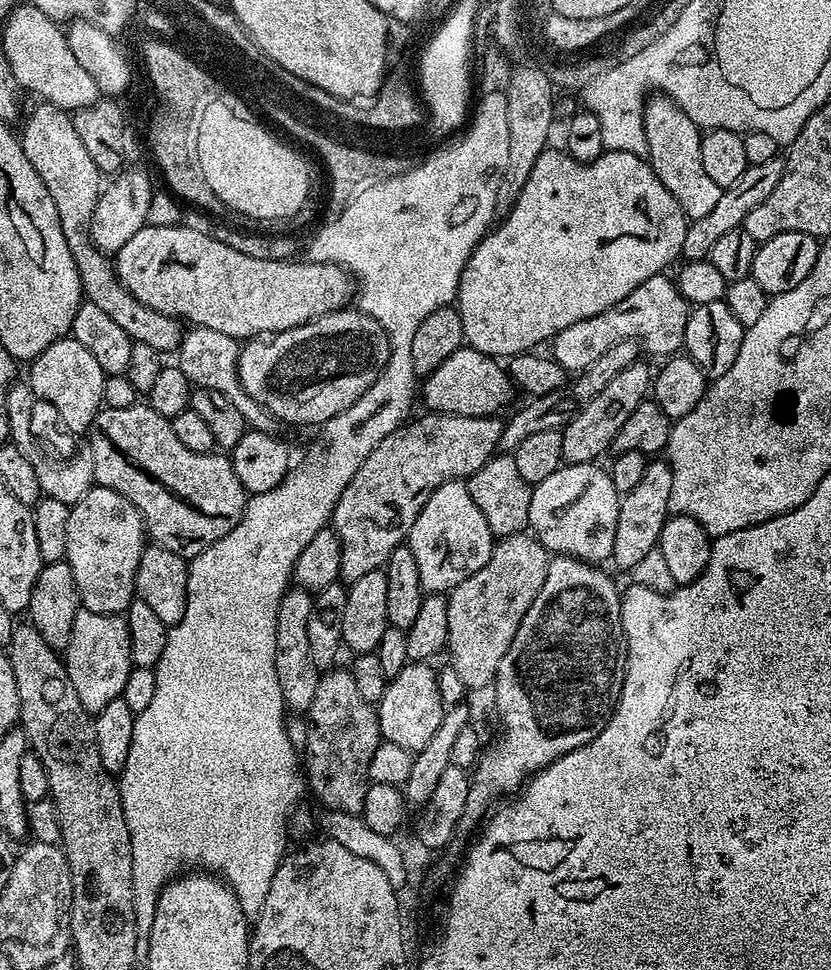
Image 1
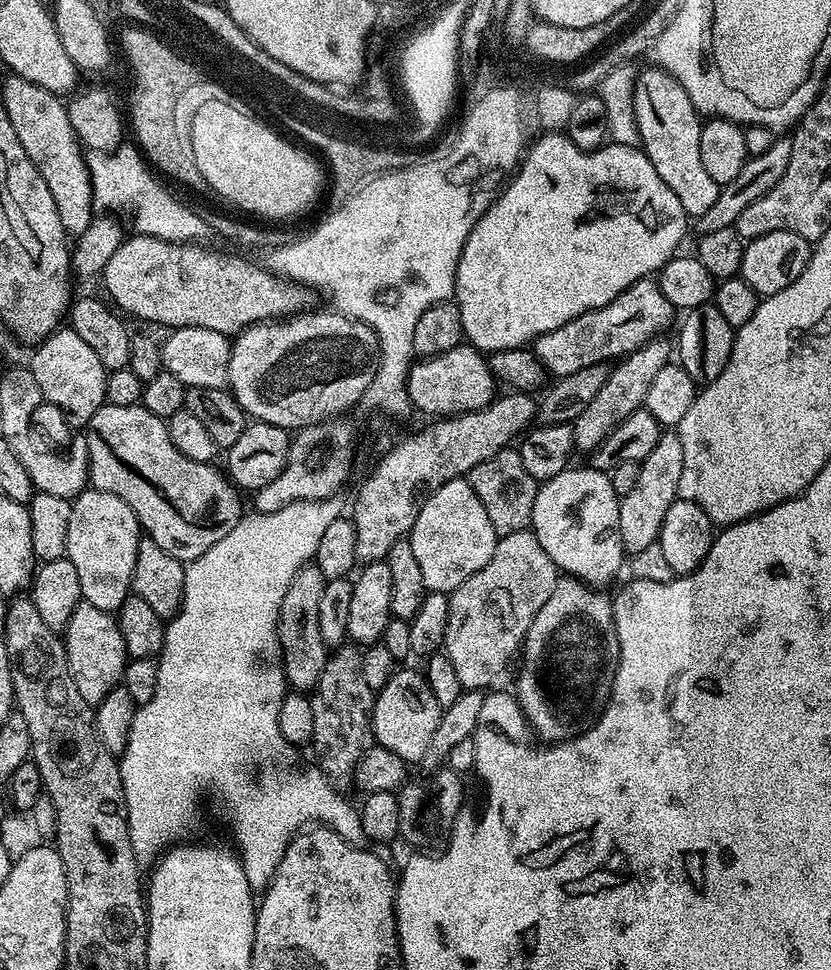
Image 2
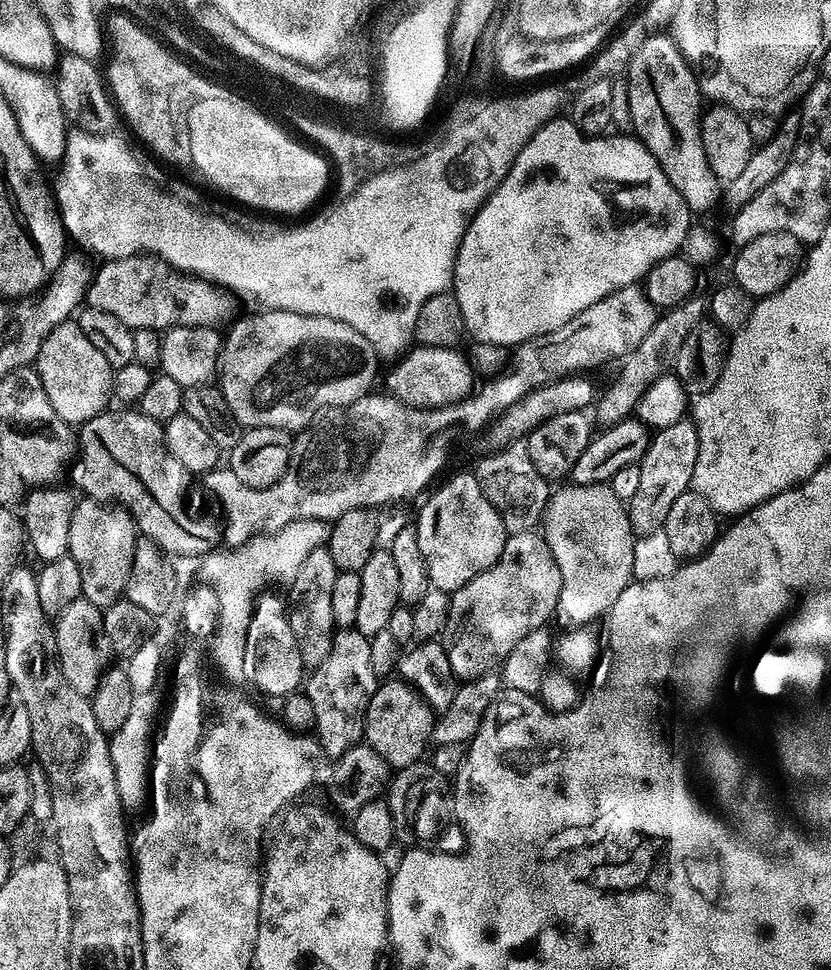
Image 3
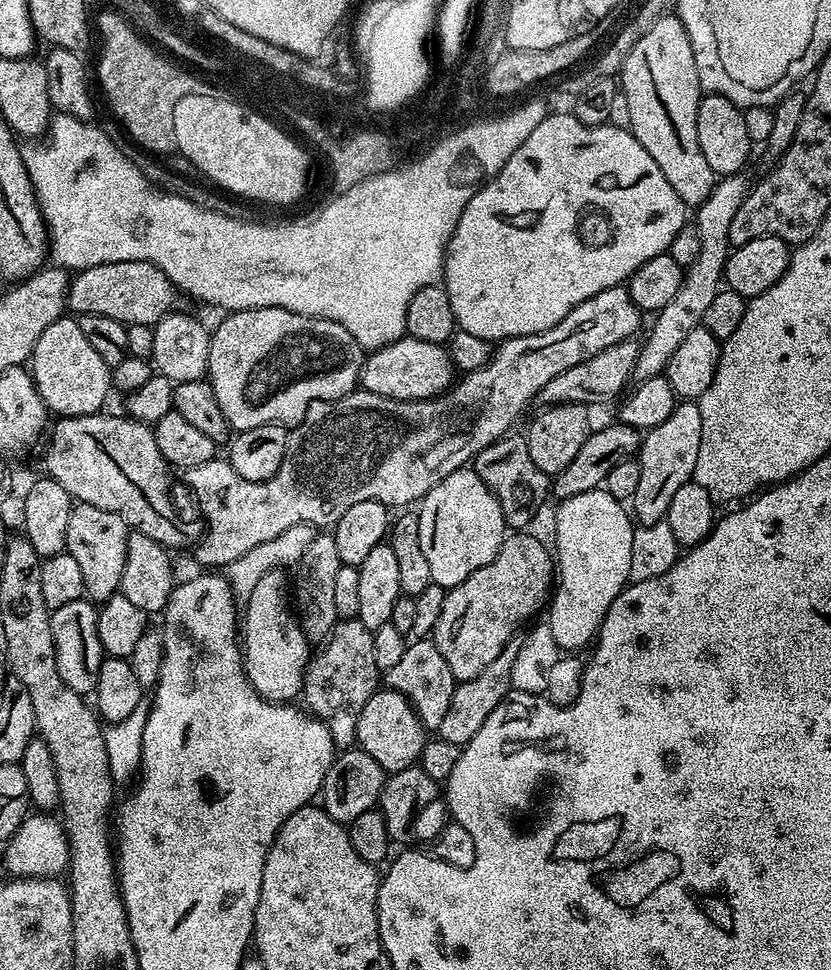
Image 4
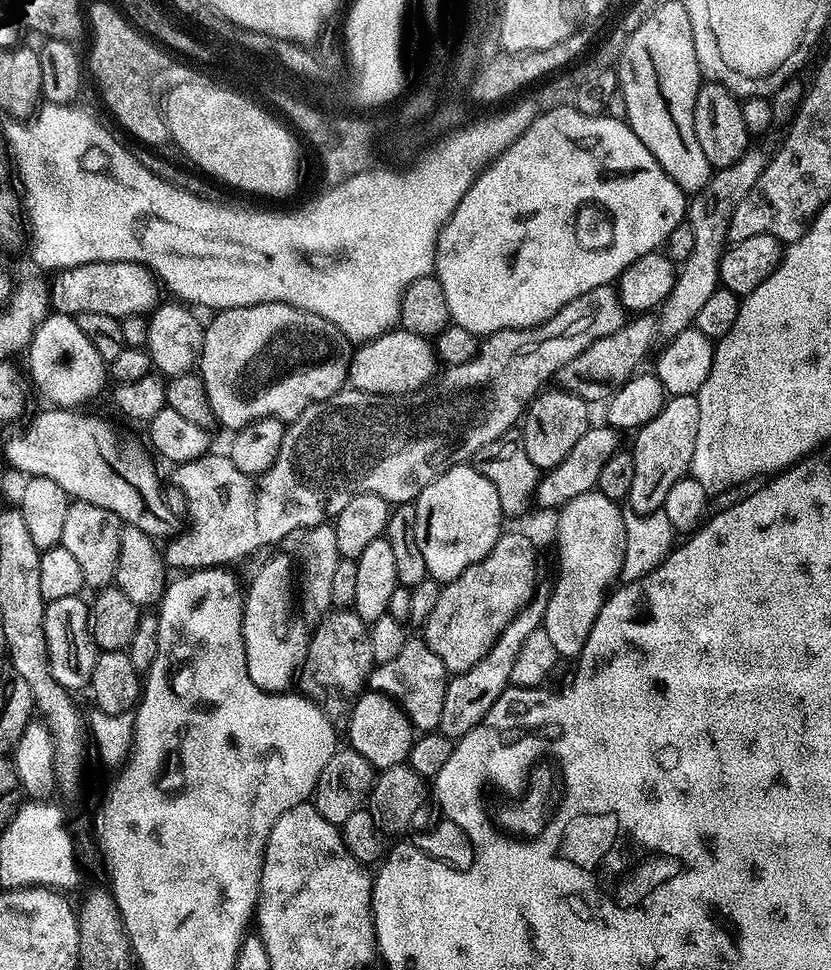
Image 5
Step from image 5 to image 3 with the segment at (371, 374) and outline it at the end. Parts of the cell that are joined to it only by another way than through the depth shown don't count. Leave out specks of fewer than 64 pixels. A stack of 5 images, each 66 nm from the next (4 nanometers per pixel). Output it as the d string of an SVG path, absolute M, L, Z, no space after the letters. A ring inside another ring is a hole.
M413 347L391 365L387 391L415 408L444 408L465 400L474 391L474 373L467 355L456 348Z

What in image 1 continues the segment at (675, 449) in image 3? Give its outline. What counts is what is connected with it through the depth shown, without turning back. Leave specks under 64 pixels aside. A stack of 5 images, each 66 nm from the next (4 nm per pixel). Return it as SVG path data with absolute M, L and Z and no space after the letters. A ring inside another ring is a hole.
M652 458L648 461L646 474L634 490L623 493L618 522L614 530L614 550L610 557L624 570L631 570L646 558L646 554L657 551L662 534L662 526L668 521L672 507L672 465L664 458Z

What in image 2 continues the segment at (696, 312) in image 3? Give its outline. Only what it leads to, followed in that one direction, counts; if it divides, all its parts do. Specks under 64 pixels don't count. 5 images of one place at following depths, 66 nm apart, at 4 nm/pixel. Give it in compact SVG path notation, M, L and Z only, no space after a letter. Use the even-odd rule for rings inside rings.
M657 338L648 344L643 344L638 350L629 352L615 365L617 368L613 367L609 371L606 382L602 390L598 390L594 402L590 402L590 406L586 406L586 410L582 410L582 414L572 424L577 453L590 454L623 420L630 418L630 414L644 407L646 390L650 390L650 382L654 382L658 370L669 364L674 356L673 341L671 344L664 339L668 338Z

